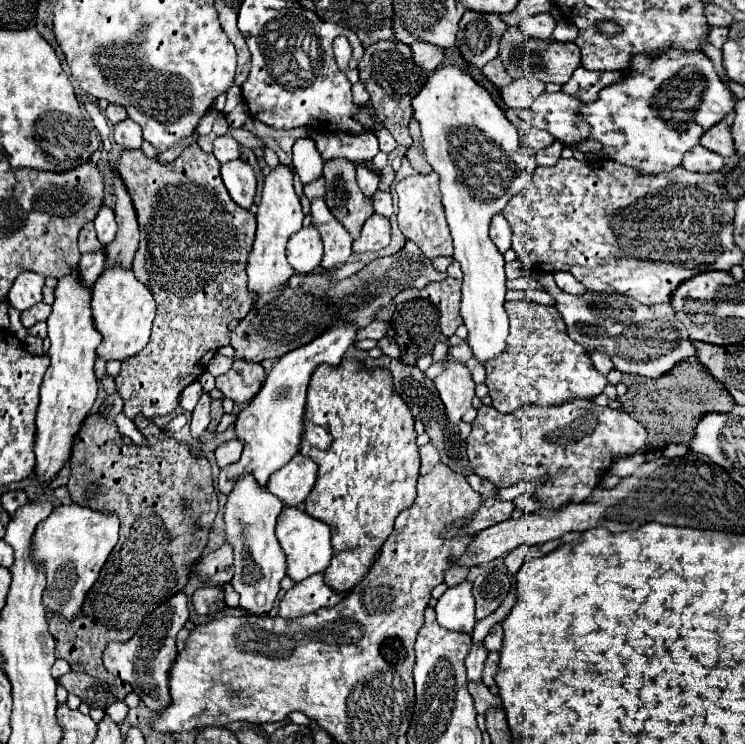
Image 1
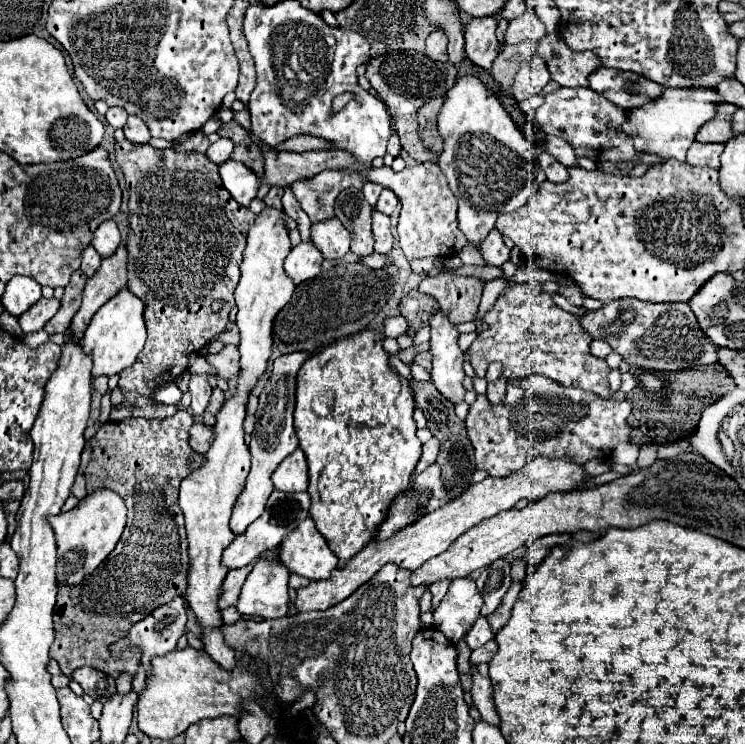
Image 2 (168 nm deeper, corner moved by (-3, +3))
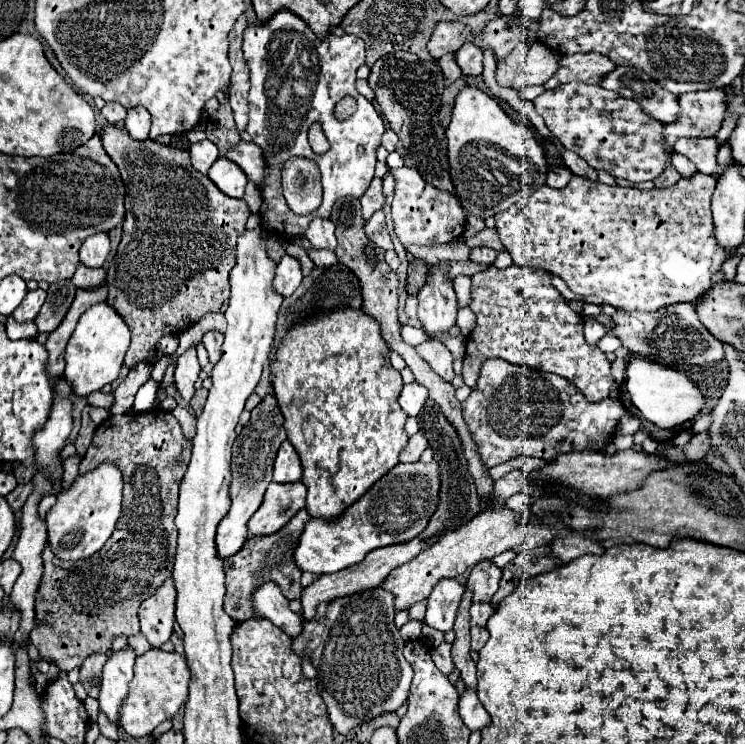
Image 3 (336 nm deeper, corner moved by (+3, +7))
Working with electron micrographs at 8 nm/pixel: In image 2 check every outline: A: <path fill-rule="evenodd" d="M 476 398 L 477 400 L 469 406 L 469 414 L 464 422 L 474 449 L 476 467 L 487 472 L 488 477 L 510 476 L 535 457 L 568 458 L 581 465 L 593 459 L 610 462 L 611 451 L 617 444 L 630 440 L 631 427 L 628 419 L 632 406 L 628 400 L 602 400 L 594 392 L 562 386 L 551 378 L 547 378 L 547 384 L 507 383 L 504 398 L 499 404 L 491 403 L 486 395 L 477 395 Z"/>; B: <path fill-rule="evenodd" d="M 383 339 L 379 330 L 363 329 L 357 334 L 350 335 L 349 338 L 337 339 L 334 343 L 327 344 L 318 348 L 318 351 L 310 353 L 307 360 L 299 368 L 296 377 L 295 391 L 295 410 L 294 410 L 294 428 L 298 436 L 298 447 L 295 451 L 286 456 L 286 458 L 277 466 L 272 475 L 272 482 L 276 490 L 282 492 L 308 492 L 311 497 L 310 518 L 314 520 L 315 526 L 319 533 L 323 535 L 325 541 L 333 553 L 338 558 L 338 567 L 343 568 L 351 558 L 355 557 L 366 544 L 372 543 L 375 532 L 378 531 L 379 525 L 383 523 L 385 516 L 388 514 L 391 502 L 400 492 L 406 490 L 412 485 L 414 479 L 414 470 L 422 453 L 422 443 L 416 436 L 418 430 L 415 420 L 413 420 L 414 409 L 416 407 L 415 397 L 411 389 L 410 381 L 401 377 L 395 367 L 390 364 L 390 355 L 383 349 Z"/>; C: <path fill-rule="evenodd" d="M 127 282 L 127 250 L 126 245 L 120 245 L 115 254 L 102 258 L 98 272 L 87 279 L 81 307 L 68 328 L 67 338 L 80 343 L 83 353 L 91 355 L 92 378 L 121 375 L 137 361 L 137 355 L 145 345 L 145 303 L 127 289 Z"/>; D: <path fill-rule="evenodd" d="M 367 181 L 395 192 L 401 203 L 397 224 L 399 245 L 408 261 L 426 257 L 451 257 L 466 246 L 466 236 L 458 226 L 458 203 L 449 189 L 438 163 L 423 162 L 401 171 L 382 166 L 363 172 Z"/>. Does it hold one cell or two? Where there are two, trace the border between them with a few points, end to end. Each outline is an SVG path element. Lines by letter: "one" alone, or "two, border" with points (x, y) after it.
A: one
B: two, border (298, 446), (304, 454), (307, 464), (308, 485), (306, 491)
C: two, border (126, 287), (113, 295), (92, 316), (86, 325), (80, 342)
D: one

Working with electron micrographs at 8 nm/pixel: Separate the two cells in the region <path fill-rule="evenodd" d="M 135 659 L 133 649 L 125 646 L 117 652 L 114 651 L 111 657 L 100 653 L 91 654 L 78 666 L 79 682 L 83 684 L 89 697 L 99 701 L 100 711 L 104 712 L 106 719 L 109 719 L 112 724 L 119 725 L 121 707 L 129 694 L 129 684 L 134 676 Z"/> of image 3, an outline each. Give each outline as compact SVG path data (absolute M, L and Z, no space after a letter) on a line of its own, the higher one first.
M131 647L114 651L103 667L99 696L100 711L112 724L119 725L121 707L129 694L129 684L134 676L136 655Z
M95 653L88 656L78 666L79 682L83 684L85 692L91 698L97 698L102 684L103 667L107 663L106 654Z

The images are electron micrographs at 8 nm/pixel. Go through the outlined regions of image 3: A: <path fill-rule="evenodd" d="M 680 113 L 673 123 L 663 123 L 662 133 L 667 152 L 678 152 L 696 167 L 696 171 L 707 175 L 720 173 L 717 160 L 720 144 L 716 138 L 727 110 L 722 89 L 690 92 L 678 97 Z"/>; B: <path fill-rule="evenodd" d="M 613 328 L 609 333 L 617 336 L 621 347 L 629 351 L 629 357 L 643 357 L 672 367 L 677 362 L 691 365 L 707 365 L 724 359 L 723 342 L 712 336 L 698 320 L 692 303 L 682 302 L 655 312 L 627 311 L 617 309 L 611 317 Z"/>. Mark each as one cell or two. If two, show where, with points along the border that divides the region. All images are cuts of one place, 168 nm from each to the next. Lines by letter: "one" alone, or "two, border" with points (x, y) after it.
A: two, border (715, 137), (681, 137), (673, 144), (673, 150)
B: one

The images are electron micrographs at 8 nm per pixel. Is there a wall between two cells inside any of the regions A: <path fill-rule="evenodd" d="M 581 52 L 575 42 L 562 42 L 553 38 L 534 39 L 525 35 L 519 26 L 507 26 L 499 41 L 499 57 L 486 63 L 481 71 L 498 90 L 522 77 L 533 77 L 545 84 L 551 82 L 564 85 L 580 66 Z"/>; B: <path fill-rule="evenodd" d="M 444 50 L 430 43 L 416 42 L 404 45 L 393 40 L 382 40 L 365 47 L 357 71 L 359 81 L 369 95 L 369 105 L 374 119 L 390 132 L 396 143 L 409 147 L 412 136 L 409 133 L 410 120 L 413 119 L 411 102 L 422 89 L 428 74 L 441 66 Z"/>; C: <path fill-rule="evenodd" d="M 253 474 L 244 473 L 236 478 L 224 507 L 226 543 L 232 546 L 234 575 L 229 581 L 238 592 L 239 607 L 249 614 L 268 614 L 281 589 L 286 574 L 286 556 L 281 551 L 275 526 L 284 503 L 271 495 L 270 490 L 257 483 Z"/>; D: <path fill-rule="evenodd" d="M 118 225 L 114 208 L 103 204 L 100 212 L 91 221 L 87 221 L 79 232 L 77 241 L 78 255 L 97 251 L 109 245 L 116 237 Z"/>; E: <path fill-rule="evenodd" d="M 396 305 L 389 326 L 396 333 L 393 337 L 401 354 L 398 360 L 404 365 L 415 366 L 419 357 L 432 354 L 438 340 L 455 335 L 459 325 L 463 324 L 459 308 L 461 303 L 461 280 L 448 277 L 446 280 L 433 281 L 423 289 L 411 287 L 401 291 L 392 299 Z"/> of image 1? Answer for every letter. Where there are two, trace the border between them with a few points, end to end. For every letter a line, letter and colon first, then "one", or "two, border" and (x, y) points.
A: two, border (499, 55), (503, 69), (512, 80)
B: two, border (410, 46), (412, 60), (428, 72)
C: one
D: two, border (93, 220), (97, 240), (102, 246)
E: two, border (396, 305), (417, 297), (428, 299), (437, 309), (440, 332), (443, 336)

